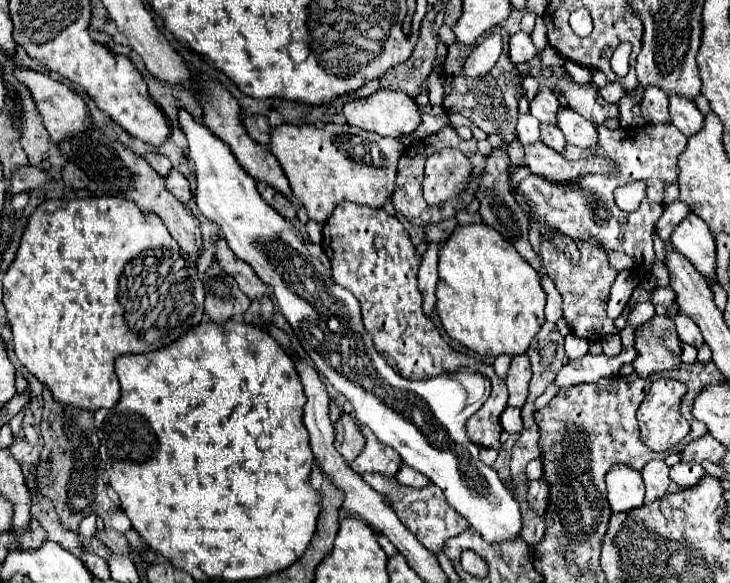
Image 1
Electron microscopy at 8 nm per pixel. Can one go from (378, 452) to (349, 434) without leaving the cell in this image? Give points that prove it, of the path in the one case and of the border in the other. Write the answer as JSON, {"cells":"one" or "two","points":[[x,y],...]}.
{"cells":"two","points":[[349,464],[364,449],[365,437],[362,435],[359,424]]}

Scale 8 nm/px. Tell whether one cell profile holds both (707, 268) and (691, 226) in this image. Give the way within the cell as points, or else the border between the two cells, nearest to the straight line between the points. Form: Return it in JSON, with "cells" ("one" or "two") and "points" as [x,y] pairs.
{"cells":"one","points":[[693,247]]}

